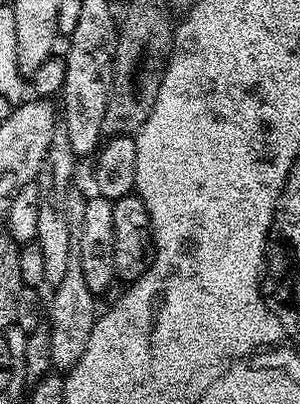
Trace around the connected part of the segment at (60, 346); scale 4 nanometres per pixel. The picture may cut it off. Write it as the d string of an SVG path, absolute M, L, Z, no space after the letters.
M76 189L69 190L68 196L66 197L66 221L70 221L70 265L68 268L66 268L66 273L65 275L63 275L62 281L58 281L56 284L54 284L53 291L56 292L53 293L52 303L50 299L50 306L47 308L46 311L46 322L48 324L48 327L50 328L50 357L52 358L53 368L55 368L55 370L60 373L67 373L71 371L74 365L78 365L78 361L81 359L82 353L86 353L86 341L90 341L92 330L94 330L94 328L96 328L98 325L98 310L96 311L96 303L98 303L98 299L97 296L90 293L90 288L86 285L86 280L82 277L82 265L80 264L80 254L78 253L78 249L82 245L82 220L84 220L86 210L86 205L84 204L85 198L85 192L82 193L80 191L76 191Z

